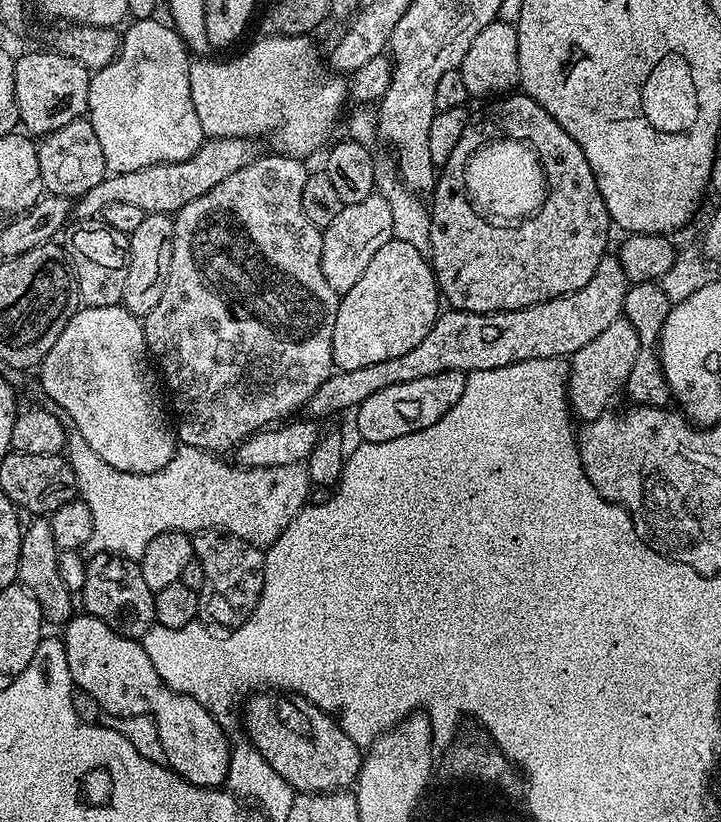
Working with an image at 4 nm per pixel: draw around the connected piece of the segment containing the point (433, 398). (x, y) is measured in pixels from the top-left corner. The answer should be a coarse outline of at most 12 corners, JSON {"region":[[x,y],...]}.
{"region":[[462,372],[370,394],[354,412],[359,439],[390,442],[434,426]]}

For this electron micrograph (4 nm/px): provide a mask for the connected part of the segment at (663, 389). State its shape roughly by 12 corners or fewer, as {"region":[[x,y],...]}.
{"region":[[655,281],[631,285],[622,316],[640,353],[622,389],[662,408],[668,383],[657,348],[671,305]]}

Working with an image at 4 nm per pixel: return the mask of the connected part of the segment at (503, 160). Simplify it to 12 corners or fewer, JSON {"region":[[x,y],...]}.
{"region":[[523,141],[486,142],[463,167],[482,216],[504,224],[544,204],[547,184]]}

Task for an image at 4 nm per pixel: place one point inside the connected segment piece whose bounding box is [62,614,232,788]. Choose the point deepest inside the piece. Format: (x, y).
(115, 672)

